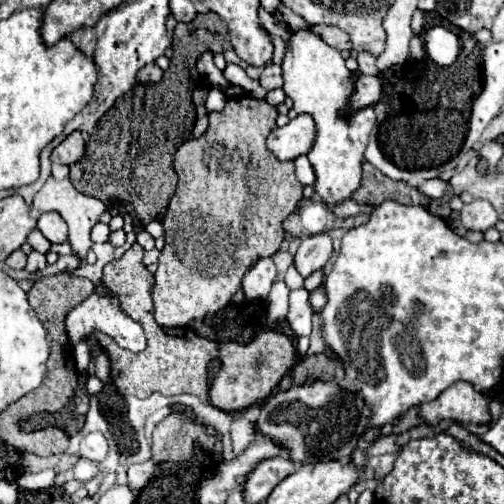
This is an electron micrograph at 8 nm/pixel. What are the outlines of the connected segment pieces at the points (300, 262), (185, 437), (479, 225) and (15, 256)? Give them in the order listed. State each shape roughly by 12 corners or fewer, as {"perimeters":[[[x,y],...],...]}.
{"perimeters":[[[328,234],[302,238],[294,256],[300,276],[322,270],[332,256]],[[184,412],[154,428],[156,462],[184,462],[194,442],[212,452],[220,432]],[[474,200],[460,212],[466,230],[486,232],[498,212],[486,200]],[[14,250],[6,264],[14,270],[24,270],[26,254]]]}

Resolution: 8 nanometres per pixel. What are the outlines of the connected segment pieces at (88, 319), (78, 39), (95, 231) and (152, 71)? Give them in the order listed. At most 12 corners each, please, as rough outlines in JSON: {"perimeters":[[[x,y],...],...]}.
{"perimeters":[[[98,284],[66,316],[72,344],[96,331],[122,348],[142,352],[146,336]],[[78,28],[70,40],[86,54],[96,50],[94,28]],[[98,222],[92,228],[94,242],[108,242],[108,224]],[[146,64],[138,72],[138,82],[158,82],[162,70],[156,64]]]}

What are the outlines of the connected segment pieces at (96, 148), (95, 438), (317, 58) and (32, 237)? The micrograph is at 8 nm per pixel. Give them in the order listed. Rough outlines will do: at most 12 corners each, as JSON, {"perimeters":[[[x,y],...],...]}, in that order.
{"perimeters":[[[198,14],[174,28],[164,78],[98,122],[74,188],[128,204],[146,226],[168,208],[172,156],[192,138],[196,60],[228,48]],[[102,432],[84,438],[90,442],[84,456],[102,462],[108,454],[108,440]],[[320,34],[284,40],[284,92],[316,122],[316,196],[360,188],[373,106],[350,110],[352,72]],[[36,228],[28,234],[28,242],[36,252],[46,254],[50,242]]]}

